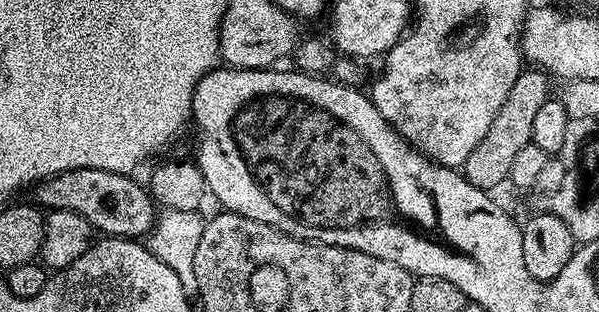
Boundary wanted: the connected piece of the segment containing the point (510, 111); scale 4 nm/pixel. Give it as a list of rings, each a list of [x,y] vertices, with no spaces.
[[[527,68],[519,73],[509,96],[505,96],[505,104],[501,112],[497,112],[497,120],[489,124],[489,132],[485,132],[485,140],[469,152],[469,160],[461,167],[463,177],[469,180],[478,190],[494,191],[494,186],[506,183],[509,179],[509,168],[520,148],[531,142],[533,136],[533,119],[537,117],[537,108],[545,104],[549,97],[547,91],[548,75],[538,68]]]

